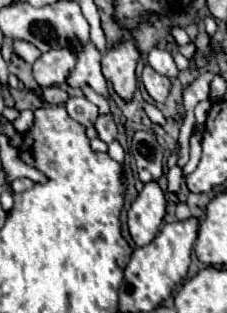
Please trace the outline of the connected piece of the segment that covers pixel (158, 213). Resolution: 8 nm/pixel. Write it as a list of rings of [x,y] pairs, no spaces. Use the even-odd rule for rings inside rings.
[[[145,183],[129,209],[129,233],[137,247],[155,239],[165,215],[165,197],[159,183]]]

